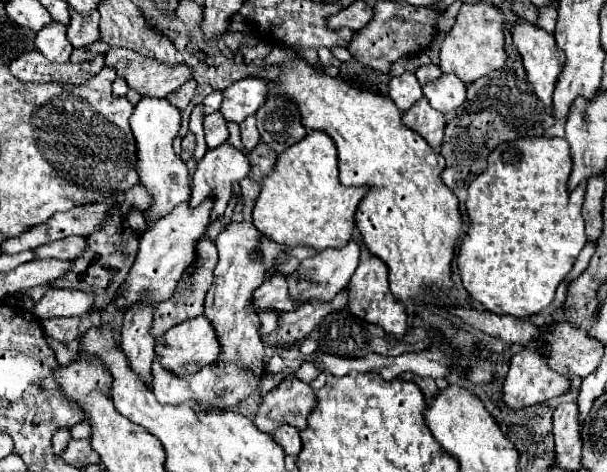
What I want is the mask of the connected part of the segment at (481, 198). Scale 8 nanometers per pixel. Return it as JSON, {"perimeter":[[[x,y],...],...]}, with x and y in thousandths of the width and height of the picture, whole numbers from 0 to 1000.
{"perimeter":[[[871,290],[825,303],[806,324],[802,345],[802,358],[783,375],[769,400],[766,439],[773,456],[773,481],[759,506],[753,566],[769,621],[802,659],[819,667],[845,667],[855,676],[875,672],[911,638],[918,604],[944,570],[947,544],[967,515],[957,460],[967,392],[954,392],[954,400],[941,409],[934,400],[941,328],[937,303],[931,294]]]}

